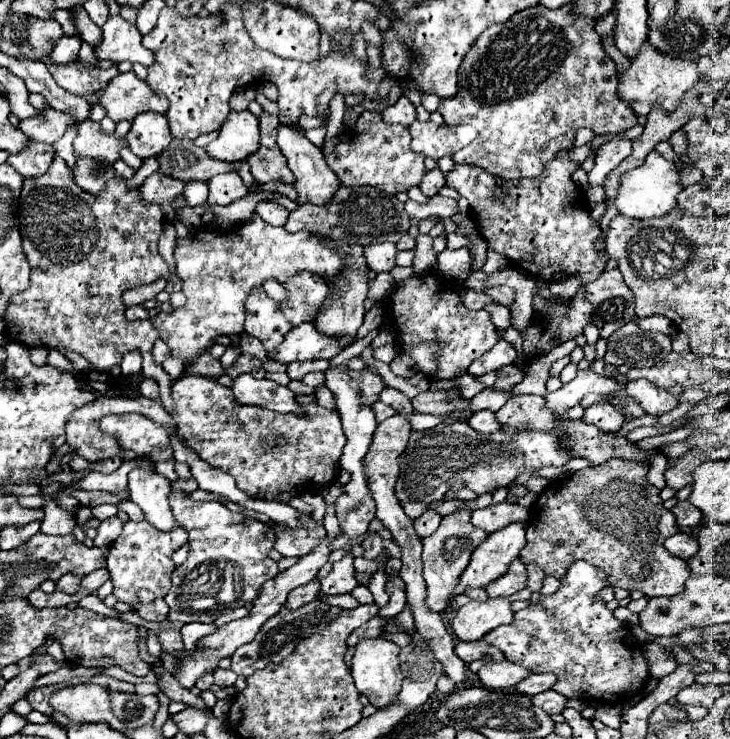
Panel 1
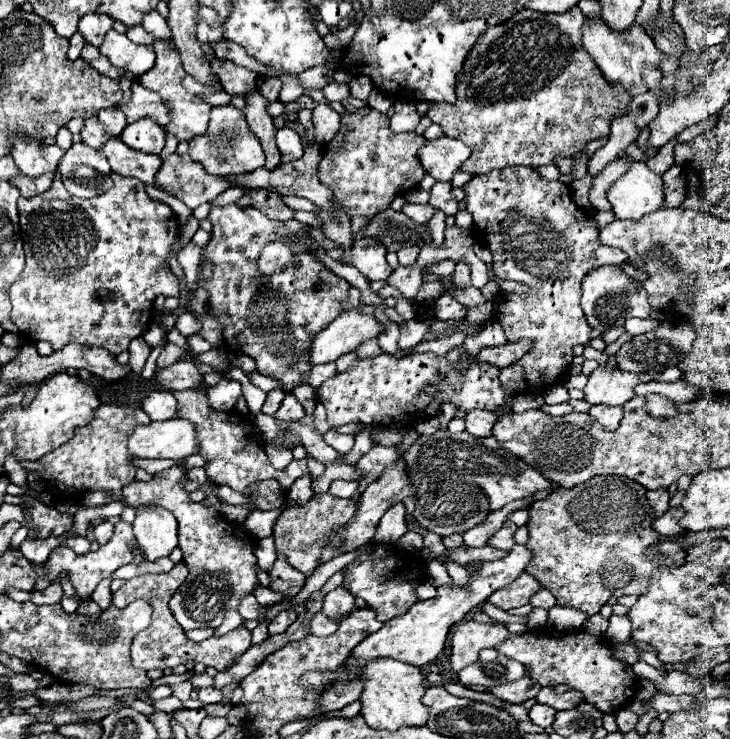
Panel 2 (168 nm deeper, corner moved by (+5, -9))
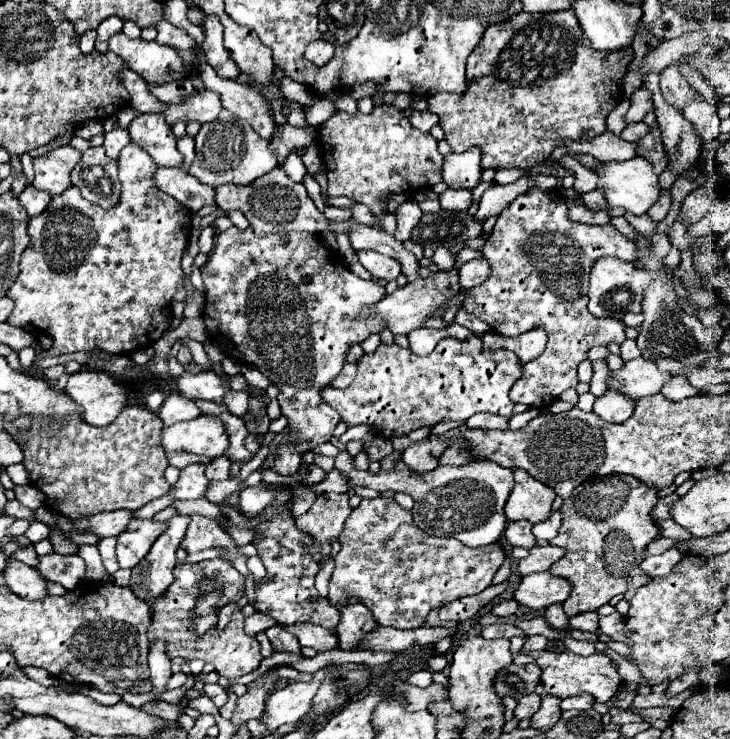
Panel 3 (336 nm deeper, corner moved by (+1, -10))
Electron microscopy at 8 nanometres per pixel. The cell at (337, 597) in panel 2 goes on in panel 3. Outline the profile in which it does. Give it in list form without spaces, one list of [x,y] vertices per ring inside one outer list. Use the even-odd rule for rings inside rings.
[[[362,603],[344,605],[338,611],[340,611],[340,621],[336,625],[336,635],[340,639],[340,649],[350,651],[358,645],[362,635],[376,625],[376,621],[372,617],[372,611]]]

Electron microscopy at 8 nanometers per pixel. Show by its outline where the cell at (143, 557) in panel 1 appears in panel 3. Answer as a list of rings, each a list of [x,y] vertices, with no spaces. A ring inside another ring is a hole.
[[[210,559],[210,561],[194,563],[194,565],[188,565],[188,563],[176,565],[174,583],[166,589],[164,595],[154,597],[152,603],[150,603],[152,622],[147,631],[148,641],[150,643],[156,643],[158,639],[164,641],[166,643],[166,655],[170,659],[174,659],[174,657],[204,659],[206,663],[212,663],[216,667],[216,671],[226,679],[236,679],[236,677],[242,677],[246,673],[252,673],[254,669],[258,669],[258,665],[262,661],[262,655],[260,655],[258,641],[254,637],[246,635],[246,631],[244,631],[244,615],[242,615],[242,611],[234,611],[234,617],[232,617],[232,621],[228,623],[228,627],[224,631],[212,629],[212,631],[208,631],[208,635],[192,633],[190,615],[192,615],[194,601],[198,597],[198,587],[200,587],[202,575],[224,583],[224,591],[222,591],[222,601],[220,603],[226,605],[226,603],[238,601],[242,597],[240,589],[244,585],[244,581],[242,581],[240,573],[224,559]]]

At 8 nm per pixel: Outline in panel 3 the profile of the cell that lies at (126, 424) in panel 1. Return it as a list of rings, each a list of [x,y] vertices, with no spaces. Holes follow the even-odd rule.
[[[200,415],[192,421],[164,427],[160,447],[166,453],[188,451],[212,459],[220,457],[228,449],[228,435],[220,419],[214,419],[214,415]]]

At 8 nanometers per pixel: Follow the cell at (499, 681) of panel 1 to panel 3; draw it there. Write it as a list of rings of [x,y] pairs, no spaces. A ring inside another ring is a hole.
[[[528,693],[528,695],[520,697],[520,699],[518,699],[518,705],[516,705],[516,709],[514,709],[514,717],[516,717],[516,719],[532,717],[532,715],[538,711],[540,701],[542,701],[542,699],[540,699],[538,693]]]

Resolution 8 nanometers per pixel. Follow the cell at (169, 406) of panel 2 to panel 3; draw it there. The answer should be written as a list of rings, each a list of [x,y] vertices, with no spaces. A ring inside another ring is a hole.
[[[174,393],[164,401],[158,415],[164,421],[164,425],[172,425],[178,421],[190,421],[190,419],[198,417],[200,409],[196,407],[196,403],[192,399],[186,399],[180,393]]]

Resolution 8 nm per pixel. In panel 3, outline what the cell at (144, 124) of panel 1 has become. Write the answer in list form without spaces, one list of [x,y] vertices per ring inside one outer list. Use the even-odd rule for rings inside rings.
[[[146,113],[136,117],[128,127],[130,139],[142,147],[156,165],[164,167],[178,167],[180,153],[176,151],[176,137],[172,129],[164,123],[164,115],[160,113]]]

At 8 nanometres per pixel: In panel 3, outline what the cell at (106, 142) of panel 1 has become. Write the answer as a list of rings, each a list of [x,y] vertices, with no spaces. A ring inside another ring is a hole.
[[[156,167],[152,181],[160,191],[172,195],[192,213],[200,211],[204,205],[214,205],[214,189],[176,167]]]

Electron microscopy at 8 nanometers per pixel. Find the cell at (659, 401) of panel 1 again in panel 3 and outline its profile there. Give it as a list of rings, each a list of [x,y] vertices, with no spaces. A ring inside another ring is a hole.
[[[676,375],[676,377],[672,377],[668,383],[664,383],[664,387],[662,387],[660,393],[662,393],[666,399],[670,399],[670,401],[682,401],[682,399],[686,399],[686,397],[698,395],[700,391],[698,391],[696,387],[692,387],[686,377]]]

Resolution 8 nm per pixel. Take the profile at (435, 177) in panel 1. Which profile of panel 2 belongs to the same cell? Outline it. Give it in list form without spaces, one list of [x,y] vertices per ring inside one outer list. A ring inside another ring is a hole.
[[[436,182],[430,190],[430,206],[454,216],[458,212],[458,202],[452,196],[452,182]]]

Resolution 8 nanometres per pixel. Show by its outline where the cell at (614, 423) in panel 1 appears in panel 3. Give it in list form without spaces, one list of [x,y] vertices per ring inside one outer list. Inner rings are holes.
[[[606,391],[596,399],[594,413],[608,423],[624,423],[634,413],[634,401],[624,399],[624,395],[616,395],[614,391]]]

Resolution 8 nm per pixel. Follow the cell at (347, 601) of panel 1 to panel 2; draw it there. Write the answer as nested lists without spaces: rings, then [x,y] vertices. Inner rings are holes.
[[[256,586],[256,590],[252,590],[252,594],[256,596],[256,600],[262,606],[272,606],[276,600],[280,600],[280,596],[276,592],[272,592],[270,588],[264,588],[264,586]]]

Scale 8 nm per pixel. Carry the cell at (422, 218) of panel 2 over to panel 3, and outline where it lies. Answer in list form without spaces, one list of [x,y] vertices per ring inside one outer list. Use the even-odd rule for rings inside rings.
[[[406,201],[406,203],[398,205],[398,209],[396,209],[398,229],[396,229],[396,235],[394,235],[394,237],[396,237],[398,241],[406,241],[406,239],[410,237],[412,227],[420,221],[422,215],[424,215],[424,213],[420,211],[418,203],[414,203],[414,201]]]

